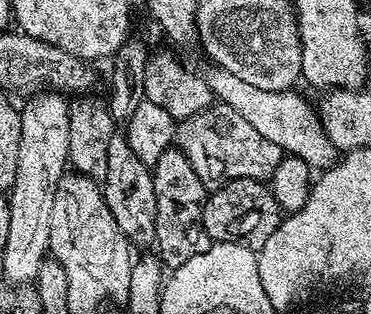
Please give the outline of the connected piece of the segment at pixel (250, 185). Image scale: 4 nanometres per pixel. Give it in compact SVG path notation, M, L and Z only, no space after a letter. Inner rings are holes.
M229 179L216 186L203 205L203 231L216 243L236 243L252 249L265 247L281 221L281 210L266 182L258 179Z

